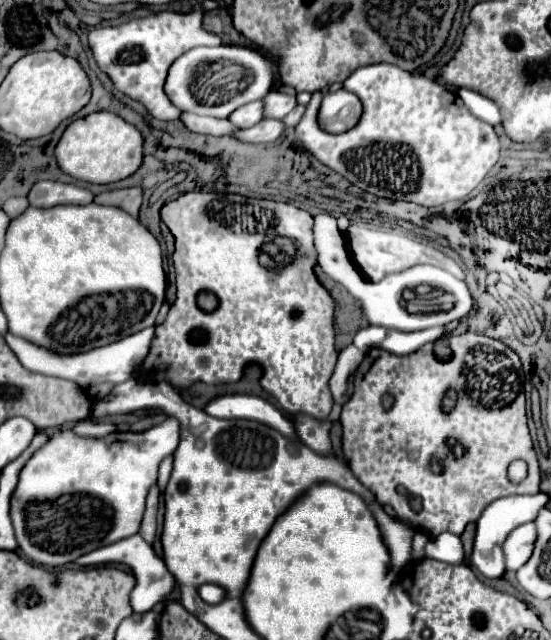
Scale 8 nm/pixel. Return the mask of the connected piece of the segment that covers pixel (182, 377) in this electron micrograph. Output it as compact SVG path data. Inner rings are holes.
M189 191L185 195L181 195L179 199L167 203L161 209L161 219L165 221L165 225L171 229L173 237L175 237L175 255L173 255L173 263L175 263L175 271L177 271L177 301L175 305L169 309L169 315L165 319L165 325L157 327L157 341L161 345L163 339L163 349L151 349L151 353L147 355L147 359L141 365L141 371L145 377L151 377L155 381L167 381L173 387L187 387L193 381L203 381L203 383L237 383L241 381L245 367L249 365L257 365L261 369L261 379L259 385L263 387L265 393L269 393L271 397L277 399L279 407L285 409L287 413L295 415L295 413L307 413L315 419L325 421L325 417L329 417L331 407L333 407L333 397L329 391L329 379L331 373L335 369L337 363L337 349L335 349L335 329L333 329L333 311L335 311L335 301L329 295L329 291L317 281L313 267L317 265L317 251L313 245L313 217L299 209L293 207L289 203L277 203L277 201L267 201L267 199L249 199L243 195L233 195L233 193L205 193L205 191ZM275 237L283 237L283 261L279 261L279 255L275 255L275 265L261 265L259 257L263 253L263 247L267 243L273 243Z

